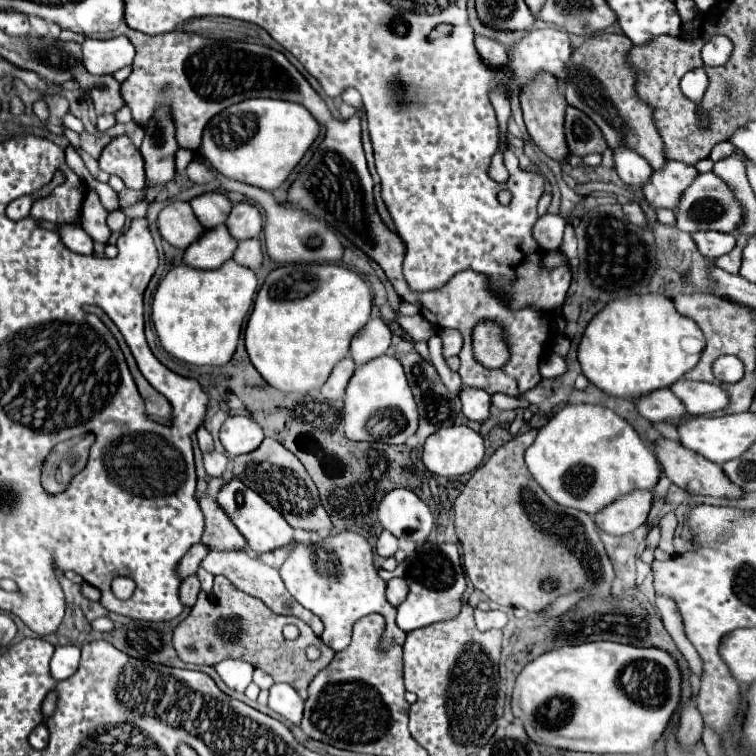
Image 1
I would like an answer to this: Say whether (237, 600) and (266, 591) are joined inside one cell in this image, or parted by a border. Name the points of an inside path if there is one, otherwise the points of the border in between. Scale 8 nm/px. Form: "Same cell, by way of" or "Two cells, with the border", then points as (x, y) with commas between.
Two cells, with the border (214, 576), (224, 575), (237, 589), (261, 599), (273, 613), (295, 616), (302, 619), (311, 627), (315, 635), (320, 636)

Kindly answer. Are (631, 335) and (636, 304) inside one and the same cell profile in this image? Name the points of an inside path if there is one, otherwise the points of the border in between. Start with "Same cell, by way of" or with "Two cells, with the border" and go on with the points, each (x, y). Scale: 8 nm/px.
Same cell, by way of (632, 320)

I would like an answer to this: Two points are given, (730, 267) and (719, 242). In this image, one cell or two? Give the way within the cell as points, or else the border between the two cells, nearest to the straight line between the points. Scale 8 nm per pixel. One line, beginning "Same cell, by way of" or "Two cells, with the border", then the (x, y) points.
Two cells, with the border (716, 260), (719, 257), (722, 257), (723, 255), (730, 253), (737, 246), (736, 233)

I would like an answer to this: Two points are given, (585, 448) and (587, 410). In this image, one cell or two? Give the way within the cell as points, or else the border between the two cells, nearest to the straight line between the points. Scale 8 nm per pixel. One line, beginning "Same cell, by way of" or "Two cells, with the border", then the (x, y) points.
Same cell, by way of (593, 427)

